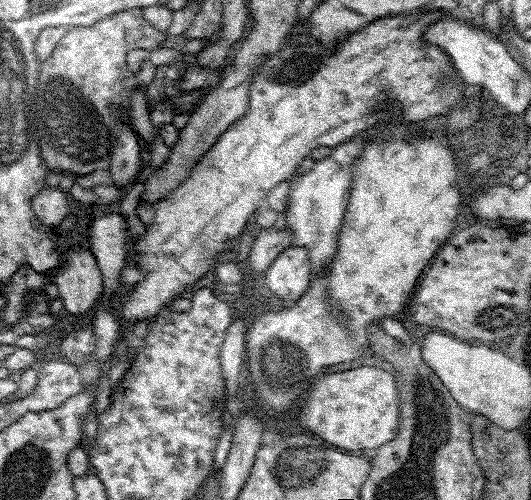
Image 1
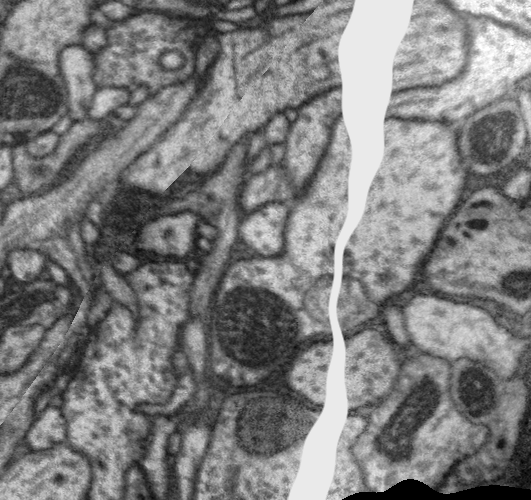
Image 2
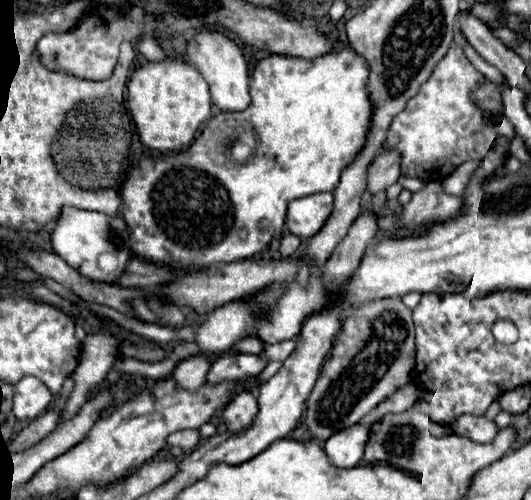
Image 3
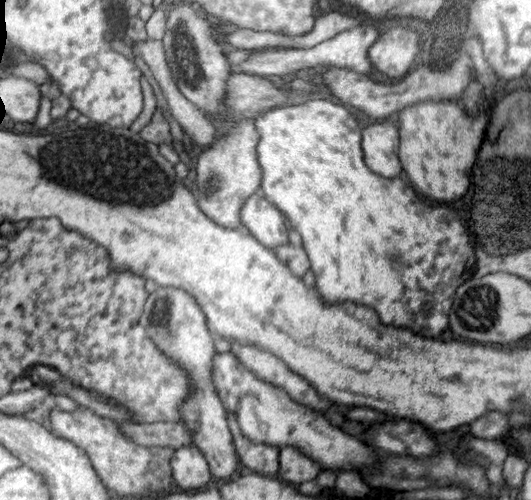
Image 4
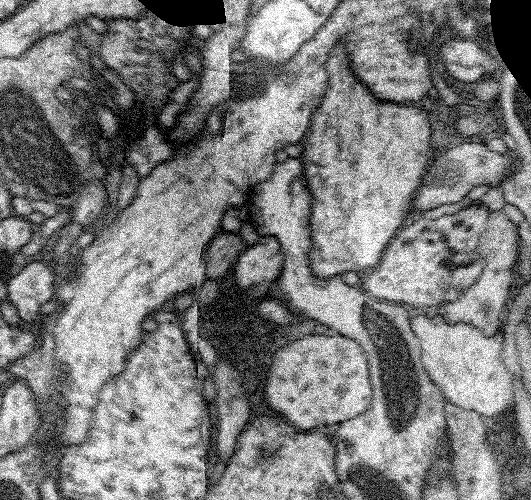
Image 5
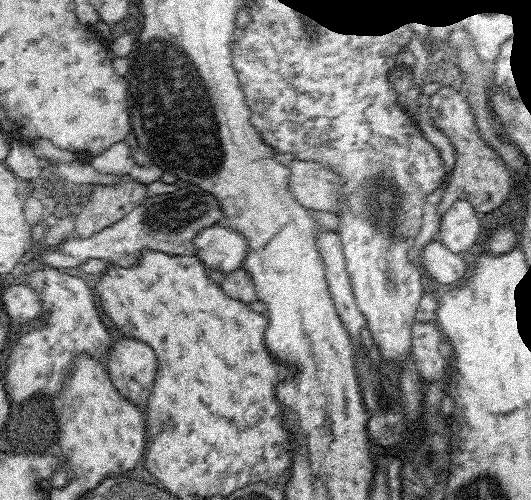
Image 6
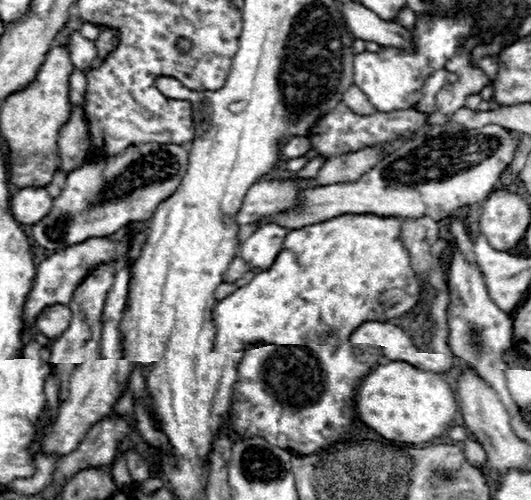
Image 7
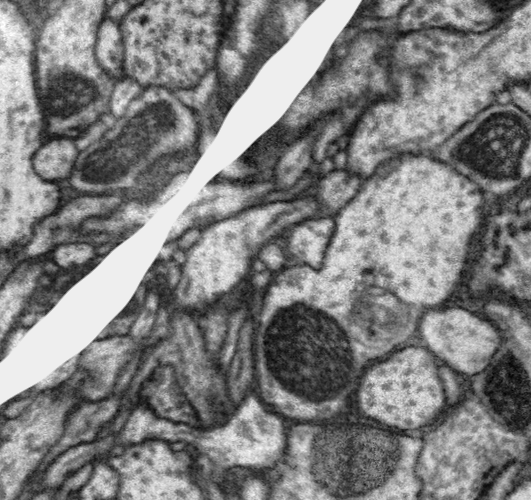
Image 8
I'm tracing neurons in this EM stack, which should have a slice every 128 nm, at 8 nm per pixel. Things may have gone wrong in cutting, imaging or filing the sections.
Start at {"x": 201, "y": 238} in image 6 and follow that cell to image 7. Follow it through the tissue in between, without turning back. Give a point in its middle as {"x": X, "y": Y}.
{"x": 260, "y": 251}

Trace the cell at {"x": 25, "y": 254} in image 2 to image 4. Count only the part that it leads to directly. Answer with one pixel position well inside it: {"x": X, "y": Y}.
{"x": 294, "y": 467}

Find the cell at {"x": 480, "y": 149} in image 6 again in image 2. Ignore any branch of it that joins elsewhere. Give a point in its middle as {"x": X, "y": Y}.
{"x": 27, "y": 98}

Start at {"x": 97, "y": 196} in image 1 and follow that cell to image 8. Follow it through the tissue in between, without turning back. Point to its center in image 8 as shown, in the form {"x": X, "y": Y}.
{"x": 95, "y": 132}

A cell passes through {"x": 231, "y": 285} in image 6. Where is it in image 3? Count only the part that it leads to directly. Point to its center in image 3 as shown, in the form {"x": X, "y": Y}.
{"x": 289, "y": 242}

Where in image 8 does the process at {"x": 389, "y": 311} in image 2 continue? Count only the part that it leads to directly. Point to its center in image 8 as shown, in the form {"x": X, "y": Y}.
{"x": 454, "y": 389}

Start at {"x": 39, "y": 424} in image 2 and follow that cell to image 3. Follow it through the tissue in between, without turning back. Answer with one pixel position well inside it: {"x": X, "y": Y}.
{"x": 31, "y": 398}

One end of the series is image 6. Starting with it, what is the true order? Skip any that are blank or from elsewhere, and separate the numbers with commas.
6, 4, 7, 3, 8, 2, 1, 5

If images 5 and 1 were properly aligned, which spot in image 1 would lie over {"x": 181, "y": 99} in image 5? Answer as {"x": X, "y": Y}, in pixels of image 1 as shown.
{"x": 223, "y": 67}

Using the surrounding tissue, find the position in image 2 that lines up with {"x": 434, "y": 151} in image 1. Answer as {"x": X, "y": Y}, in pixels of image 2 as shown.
{"x": 460, "y": 117}

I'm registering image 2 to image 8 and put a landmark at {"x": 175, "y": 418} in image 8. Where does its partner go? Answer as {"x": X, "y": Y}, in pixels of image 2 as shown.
{"x": 123, "y": 387}

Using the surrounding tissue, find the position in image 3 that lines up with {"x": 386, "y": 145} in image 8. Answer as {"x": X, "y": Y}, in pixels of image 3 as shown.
{"x": 405, "y": 143}

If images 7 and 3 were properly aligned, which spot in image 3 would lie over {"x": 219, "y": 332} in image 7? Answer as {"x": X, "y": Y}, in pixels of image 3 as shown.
{"x": 229, "y": 253}

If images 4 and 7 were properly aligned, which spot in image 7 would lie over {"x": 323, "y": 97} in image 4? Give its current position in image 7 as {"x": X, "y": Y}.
{"x": 413, "y": 275}

